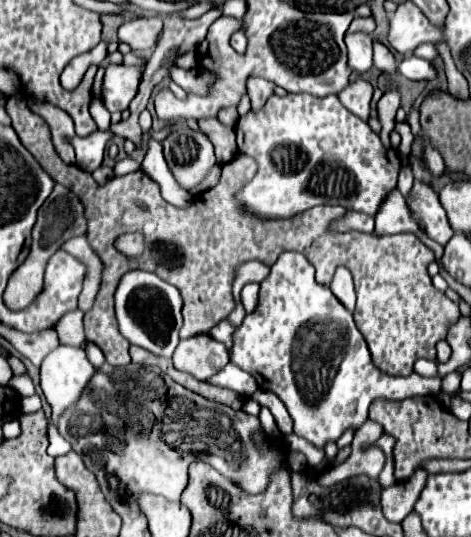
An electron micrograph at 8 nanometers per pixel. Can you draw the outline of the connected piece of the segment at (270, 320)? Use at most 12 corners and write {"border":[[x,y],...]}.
{"border":[[297,252],[261,282],[231,362],[321,450],[375,398],[437,394],[371,362]]}

